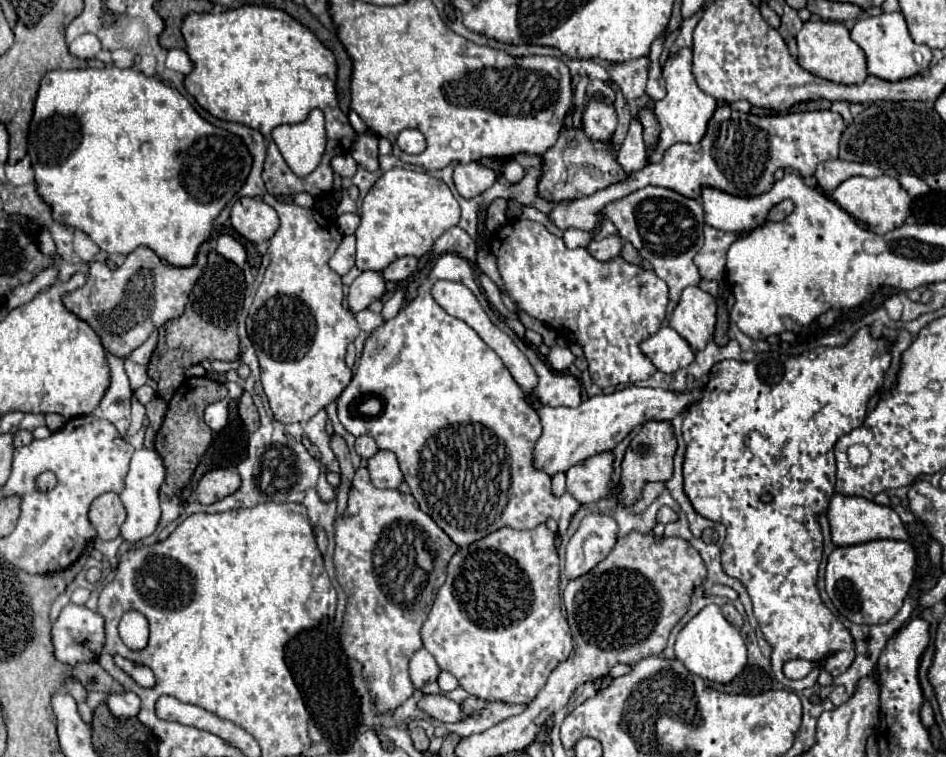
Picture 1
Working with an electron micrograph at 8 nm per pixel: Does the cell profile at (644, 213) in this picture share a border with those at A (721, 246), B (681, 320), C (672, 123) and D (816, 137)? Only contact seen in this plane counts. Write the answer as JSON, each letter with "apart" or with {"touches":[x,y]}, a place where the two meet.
{"A":{"touches":[698,251]},"B":{"touches":[682,291]},"C":"apart","D":{"touches":[644,187]}}

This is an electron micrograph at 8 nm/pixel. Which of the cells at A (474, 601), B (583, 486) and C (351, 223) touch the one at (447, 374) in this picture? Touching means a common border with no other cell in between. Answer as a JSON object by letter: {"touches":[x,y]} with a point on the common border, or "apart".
{"A":{"touches":[498,529]},"B":{"touches":[575,498]},"C":"apart"}

